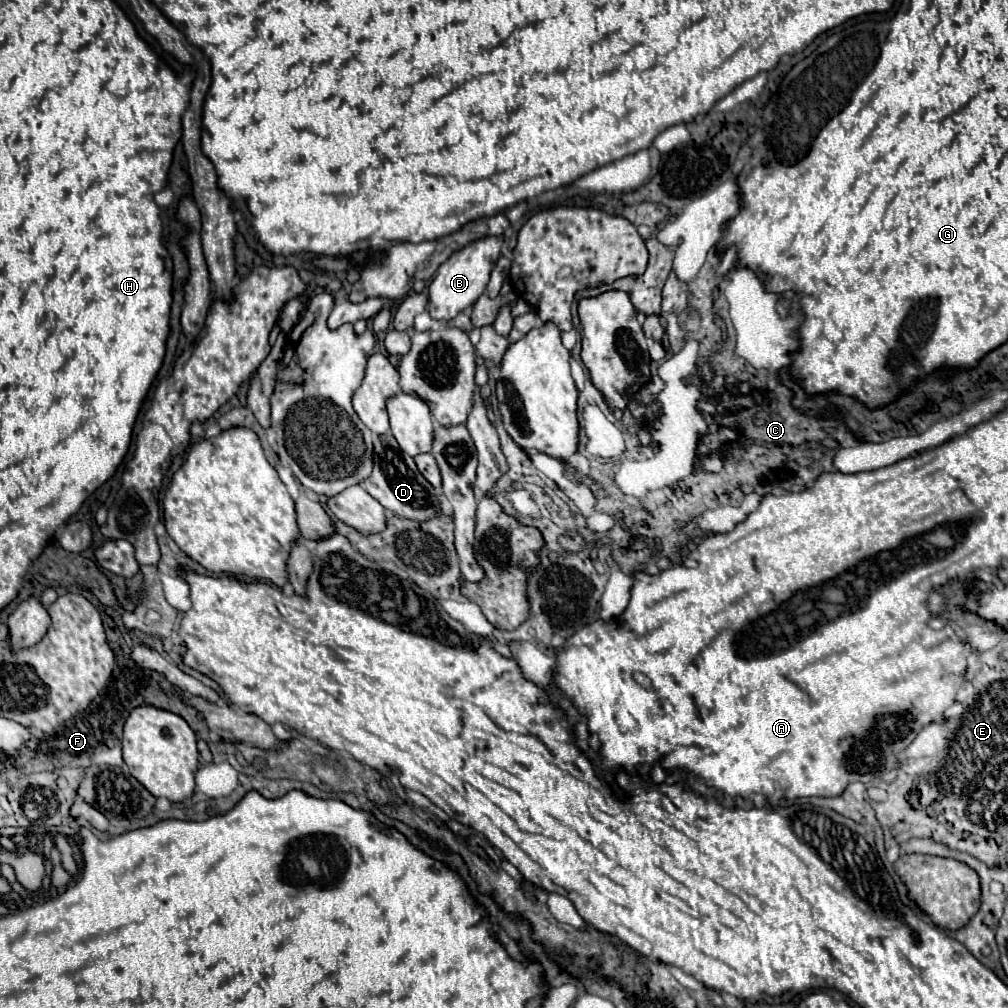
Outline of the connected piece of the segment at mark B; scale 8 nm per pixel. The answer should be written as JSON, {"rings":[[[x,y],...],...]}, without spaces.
{"rings":[[[481,238],[465,248],[457,250],[447,262],[443,262],[435,274],[435,278],[429,284],[429,314],[435,320],[453,320],[459,312],[463,312],[467,306],[473,306],[477,298],[485,292],[489,274],[501,254],[503,238]]]}

